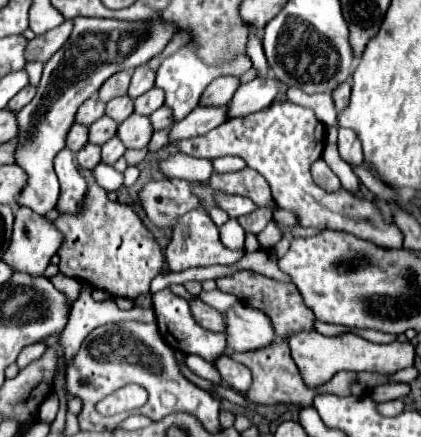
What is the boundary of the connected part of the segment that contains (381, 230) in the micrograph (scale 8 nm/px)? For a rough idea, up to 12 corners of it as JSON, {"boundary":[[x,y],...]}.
{"boundary":[[280,101],[178,141],[186,155],[242,157],[302,227],[400,249],[374,201],[326,193],[310,163],[326,127]]}

